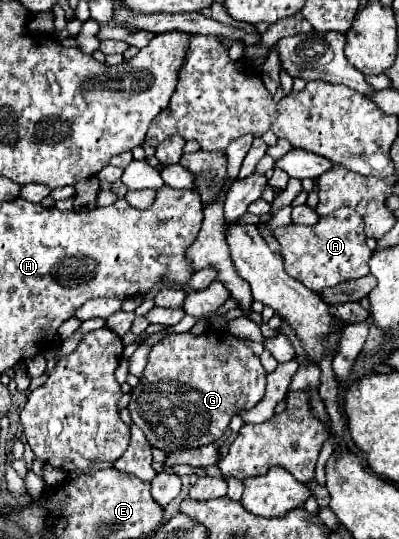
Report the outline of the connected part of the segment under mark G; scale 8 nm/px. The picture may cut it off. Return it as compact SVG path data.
M210 332L194 336L168 334L164 340L154 344L140 384L132 390L136 408L130 408L132 422L146 434L148 442L164 452L174 452L180 448L198 448L204 444L218 442L230 424L230 418L240 408L256 406L264 396L266 370L262 368L258 356L246 346L244 340L224 332Z

